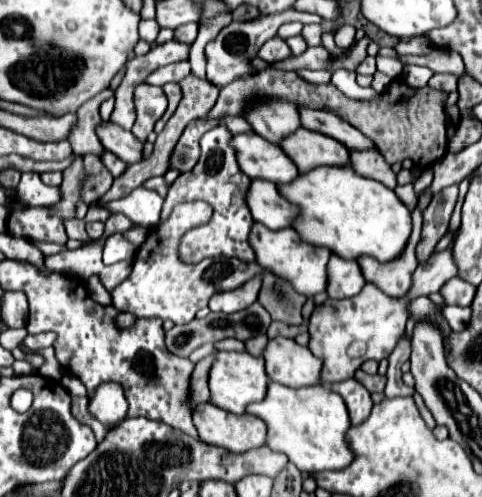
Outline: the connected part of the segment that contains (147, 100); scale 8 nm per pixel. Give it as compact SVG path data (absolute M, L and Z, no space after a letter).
M142 83L134 91L134 103L138 119L132 127L132 133L136 135L136 139L140 139L140 143L146 143L146 137L152 133L154 123L164 115L168 101L162 87Z

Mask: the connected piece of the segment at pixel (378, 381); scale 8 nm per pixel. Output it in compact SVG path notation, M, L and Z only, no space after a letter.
M362 369L356 371L354 379L360 381L370 393L378 393L378 391L382 391L384 385L386 385L386 377L380 377L380 375L368 375L368 373L364 373Z

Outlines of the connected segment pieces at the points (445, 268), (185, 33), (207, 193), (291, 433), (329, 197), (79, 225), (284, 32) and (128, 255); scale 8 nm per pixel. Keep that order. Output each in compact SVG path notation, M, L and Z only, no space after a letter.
M440 251L428 259L428 263L420 263L412 275L412 291L404 299L416 299L420 295L430 295L440 291L440 287L456 277L458 269L452 261L452 251Z
M188 23L188 25L182 25L174 31L174 41L180 41L180 43L188 43L192 45L194 39L198 35L198 25L196 23Z
M218 125L216 129L208 131L200 145L202 145L202 157L196 163L196 167L190 173L182 173L176 177L176 181L170 185L168 195L164 199L162 215L170 213L174 205L182 201L208 201L214 207L214 217L210 219L208 225L200 225L184 235L184 243L180 243L180 259L184 263L198 263L206 257L236 257L240 261L254 261L256 255L248 243L248 235L252 229L252 215L246 205L246 191L248 191L248 175L244 175L238 167L236 153L230 147L232 133L224 127Z
M268 383L268 397L260 403L250 403L248 413L260 417L268 427L266 445L272 451L284 453L302 473L336 471L352 463L352 453L346 445L346 431L350 429L350 417L346 403L340 395L328 387L284 387L280 383Z
M320 167L308 175L298 175L284 187L276 185L292 205L300 209L296 229L300 239L312 245L328 247L344 259L358 259L360 255L372 255L378 261L396 259L412 231L412 217L406 205L396 193L374 179L356 175L352 167Z
M80 219L68 221L66 223L66 233L68 233L70 239L78 239L78 241L82 241L82 245L88 245L88 243L92 243L92 239L88 239L88 235L84 231L84 223L86 221L80 221Z
M286 23L286 25L282 25L280 27L280 31L276 33L280 39L288 39L288 37L292 37L292 35L300 35L300 31L302 31L302 23Z
M112 233L104 241L104 263L112 265L124 259L134 259L136 247L122 235L122 233Z

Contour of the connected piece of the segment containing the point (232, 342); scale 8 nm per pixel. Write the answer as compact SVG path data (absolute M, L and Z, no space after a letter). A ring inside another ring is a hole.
M226 338L215 344L215 348L220 351L245 351L245 345L243 341L235 338Z

